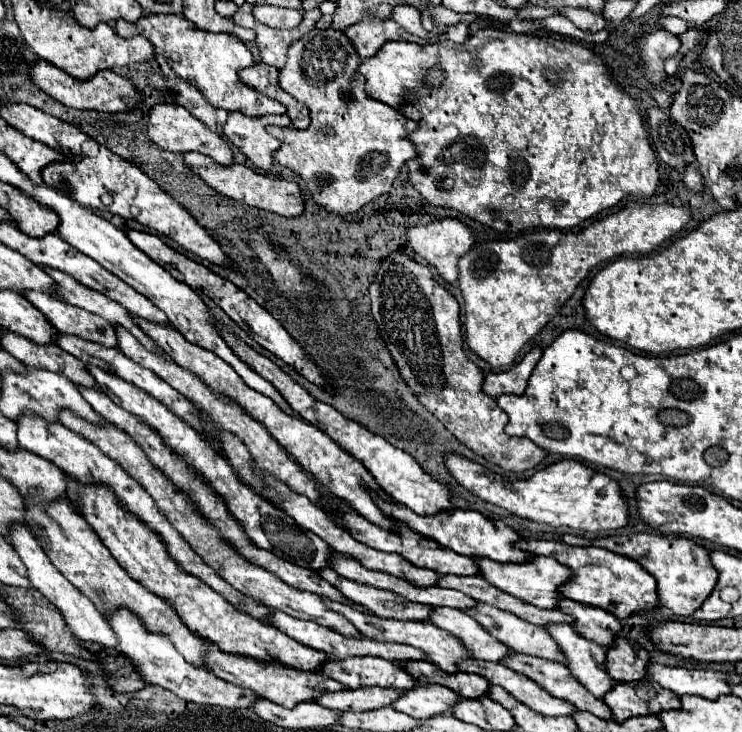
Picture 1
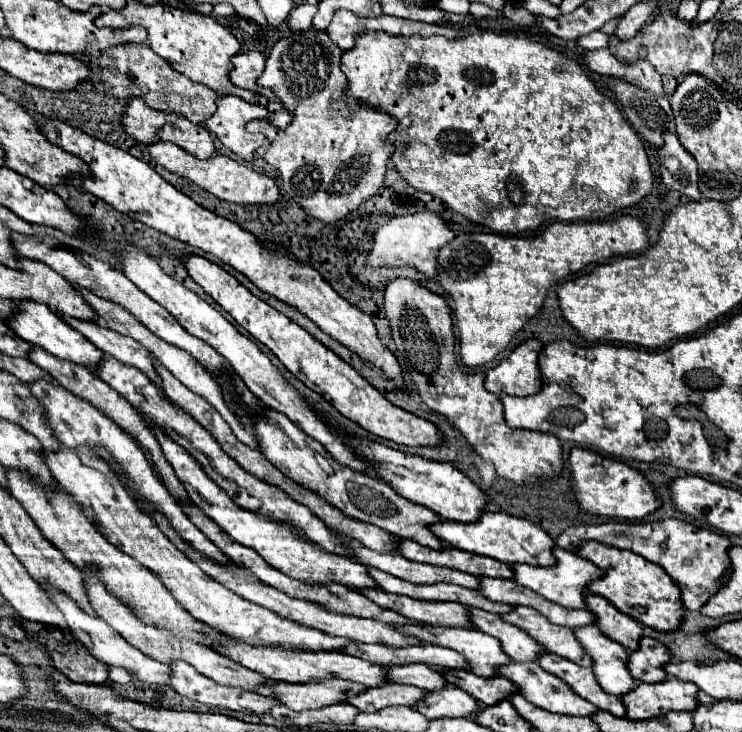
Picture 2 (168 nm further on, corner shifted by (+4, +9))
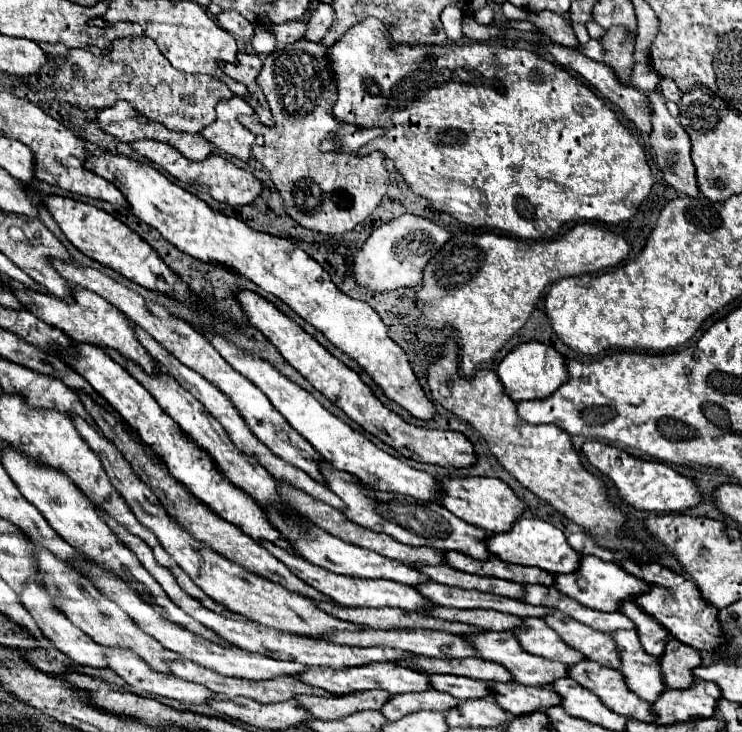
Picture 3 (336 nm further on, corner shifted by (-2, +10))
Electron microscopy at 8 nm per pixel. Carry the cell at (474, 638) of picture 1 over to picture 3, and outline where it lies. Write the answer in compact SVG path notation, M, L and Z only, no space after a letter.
M526 617L522 619L520 627L516 627L516 639L520 641L522 649L544 657L550 661L560 661L564 665L574 665L576 661L582 661L584 655L572 647L568 647L542 619Z

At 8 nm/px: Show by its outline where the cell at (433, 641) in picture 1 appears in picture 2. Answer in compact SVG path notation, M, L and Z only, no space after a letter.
M396 626L402 634L410 634L410 636L416 636L420 638L422 642L426 644L438 644L438 646L444 646L444 648L452 648L456 652L462 652L462 656L470 662L472 666L472 672L478 674L478 676L486 676L486 678L494 678L494 676L500 676L500 666L506 666L510 664L510 658L504 654L502 650L502 644L498 642L498 638L490 636L490 634L484 634L480 630L468 630L468 628L444 628L444 626Z

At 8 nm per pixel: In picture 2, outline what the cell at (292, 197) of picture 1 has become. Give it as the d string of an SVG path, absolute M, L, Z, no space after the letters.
M158 142L158 144L148 146L148 154L152 156L152 160L156 160L156 164L164 166L166 170L170 170L176 176L182 176L182 178L194 182L196 186L214 194L220 200L236 202L236 204L274 204L280 198L278 186L272 178L258 174L232 158L212 156L208 160L198 160L198 158L192 158L192 154L184 152L182 148L178 148L176 144L170 144L170 142Z

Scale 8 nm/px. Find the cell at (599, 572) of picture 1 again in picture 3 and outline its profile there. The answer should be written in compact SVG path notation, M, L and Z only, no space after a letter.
M632 557L620 559L618 563L624 571L628 571L648 583L650 589L646 593L634 597L634 601L640 609L644 609L644 613L652 615L674 639L678 639L684 645L690 645L698 651L718 649L718 645L724 641L724 635L722 635L720 623L716 619L716 609L712 609L708 603L704 603L698 587L690 579L670 571L668 567L664 567L660 563L638 563Z

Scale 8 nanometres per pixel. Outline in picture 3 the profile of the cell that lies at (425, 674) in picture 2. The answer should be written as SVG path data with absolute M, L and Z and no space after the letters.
M428 675L430 687L442 693L450 693L452 697L464 699L480 699L488 695L488 685L478 679L468 679L460 675Z

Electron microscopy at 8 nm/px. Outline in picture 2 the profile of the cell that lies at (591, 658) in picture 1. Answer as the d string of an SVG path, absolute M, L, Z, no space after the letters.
M594 624L576 628L574 632L576 632L576 638L582 642L582 646L586 646L584 650L592 656L592 660L594 660L592 670L594 670L600 686L608 694L624 696L630 690L634 690L634 686L640 684L638 680L634 680L630 670L626 670L626 660L630 654L622 644L610 640Z

